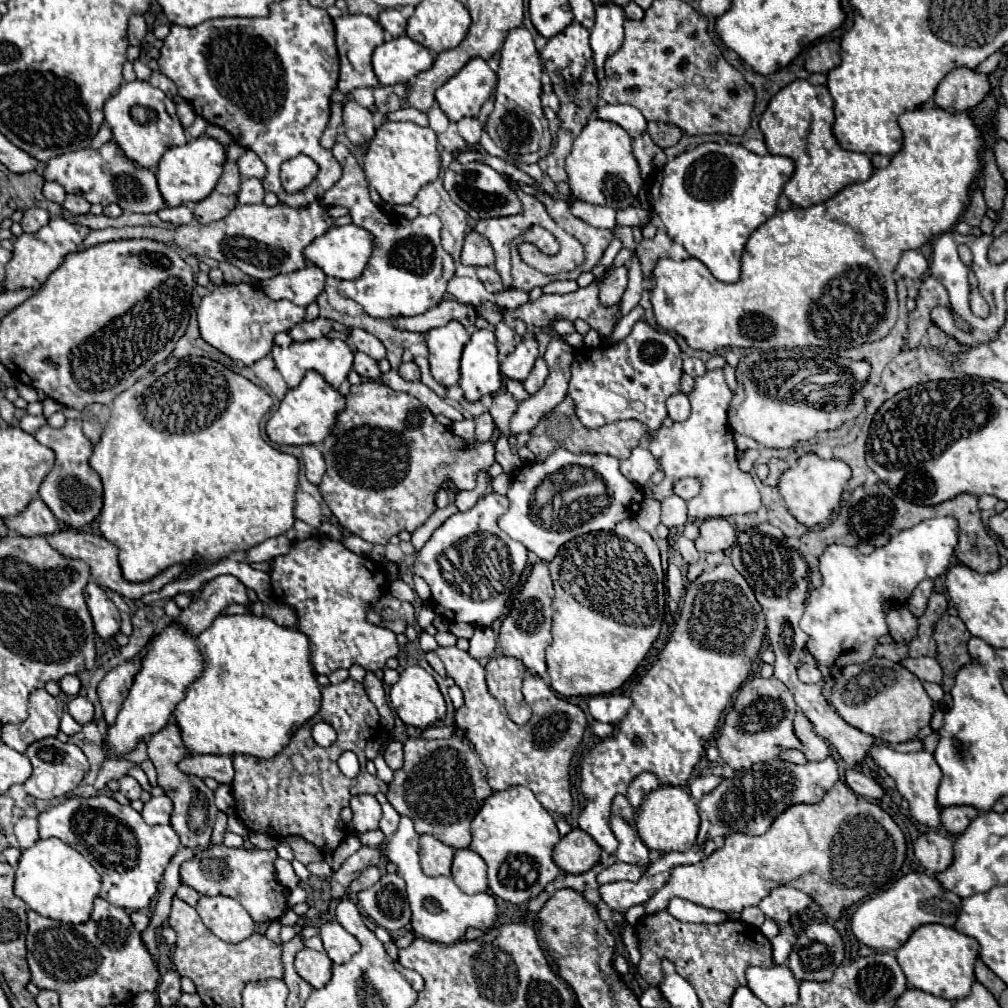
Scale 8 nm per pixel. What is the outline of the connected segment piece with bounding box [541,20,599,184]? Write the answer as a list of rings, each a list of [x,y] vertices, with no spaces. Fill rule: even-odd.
[[[573,20],[563,32],[555,34],[553,38],[549,38],[547,46],[541,52],[543,64],[545,64],[545,72],[551,76],[553,80],[553,90],[561,100],[561,112],[559,118],[563,120],[563,126],[559,130],[559,142],[557,146],[551,150],[549,158],[546,158],[546,172],[551,180],[557,184],[567,182],[568,176],[565,171],[565,161],[573,140],[581,134],[589,114],[595,110],[597,106],[597,98],[599,98],[599,82],[595,78],[595,70],[593,70],[593,58],[591,58],[591,46],[589,46],[589,30],[583,28],[577,20]]]

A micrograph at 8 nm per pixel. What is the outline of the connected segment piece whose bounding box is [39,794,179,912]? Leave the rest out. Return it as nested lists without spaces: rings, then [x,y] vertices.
[[[105,794],[93,798],[73,796],[41,812],[39,836],[55,836],[81,852],[101,876],[103,884],[99,896],[129,912],[149,906],[151,898],[157,894],[165,866],[179,850],[179,836],[171,826],[149,826],[137,810],[131,806],[121,806],[113,796]]]

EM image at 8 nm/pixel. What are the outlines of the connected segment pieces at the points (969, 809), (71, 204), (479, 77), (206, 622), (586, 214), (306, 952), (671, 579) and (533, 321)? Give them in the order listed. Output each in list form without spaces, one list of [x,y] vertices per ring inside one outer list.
[[[947,806],[941,810],[943,828],[953,836],[961,834],[975,816],[979,816],[979,810],[973,806]]]
[[[67,194],[63,208],[69,210],[71,214],[87,214],[91,204],[83,196],[79,196],[79,194]]]
[[[469,60],[453,78],[435,92],[435,102],[451,122],[461,118],[477,118],[481,106],[491,96],[497,84],[495,72],[485,60]]]
[[[217,576],[201,588],[197,600],[183,608],[175,620],[189,636],[199,636],[229,604],[247,604],[247,588],[235,576]]]
[[[567,194],[567,200],[571,204],[569,206],[571,212],[577,218],[581,218],[583,222],[587,222],[587,224],[591,224],[595,228],[613,228],[615,226],[615,210],[611,210],[607,206],[591,206],[587,202],[575,200],[571,194]]]
[[[303,948],[295,956],[297,974],[309,982],[313,988],[321,988],[331,980],[331,960],[327,954]]]
[[[669,564],[665,585],[667,588],[667,605],[669,610],[675,613],[678,609],[679,600],[683,596],[683,580],[681,572],[674,564]]]
[[[623,248],[617,254],[613,265],[606,270],[606,272],[602,275],[602,277],[597,280],[597,282],[593,282],[593,284],[589,284],[587,288],[579,288],[577,292],[571,292],[571,294],[565,294],[565,296],[547,296],[547,294],[543,294],[539,300],[535,300],[535,302],[527,302],[525,306],[521,306],[521,310],[501,310],[499,306],[495,306],[495,310],[503,316],[503,320],[507,320],[507,322],[513,322],[513,320],[523,320],[527,326],[535,326],[537,330],[545,330],[545,328],[549,328],[555,320],[561,320],[561,318],[567,318],[567,320],[577,320],[577,318],[581,318],[581,320],[585,320],[591,328],[595,328],[603,338],[607,338],[609,334],[611,334],[611,330],[613,330],[613,314],[617,312],[617,306],[613,306],[613,308],[603,308],[601,304],[599,304],[599,298],[597,298],[597,290],[601,285],[601,282],[605,279],[605,276],[613,270],[613,268],[617,268],[619,266],[624,265],[632,258],[631,252],[629,250]]]

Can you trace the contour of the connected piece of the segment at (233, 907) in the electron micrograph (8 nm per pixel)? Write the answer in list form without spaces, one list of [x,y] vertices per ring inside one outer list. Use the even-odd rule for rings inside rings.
[[[201,896],[195,906],[203,924],[221,940],[229,944],[243,942],[255,932],[255,922],[249,912],[233,898],[227,896]]]

